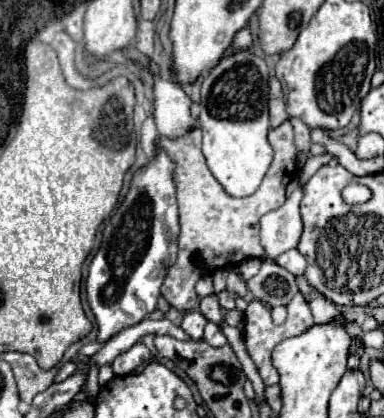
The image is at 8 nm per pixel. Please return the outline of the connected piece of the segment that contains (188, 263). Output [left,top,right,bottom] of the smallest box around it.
[158,121,298,311]

